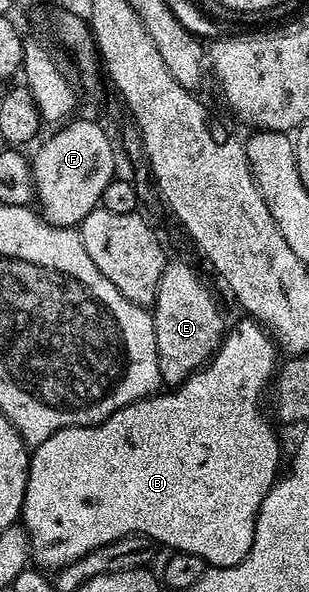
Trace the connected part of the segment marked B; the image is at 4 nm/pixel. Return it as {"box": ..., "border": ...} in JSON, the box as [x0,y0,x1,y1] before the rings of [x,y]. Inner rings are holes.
{"box":[21,321,281,568],"border":[[[242,321],[237,323],[232,330],[230,327],[224,333],[223,343],[219,345],[218,352],[196,374],[190,374],[181,385],[168,389],[166,392],[156,392],[137,400],[133,404],[113,412],[105,421],[98,422],[95,426],[61,428],[57,432],[53,432],[53,436],[49,436],[47,442],[42,442],[40,446],[36,446],[30,451],[31,463],[27,469],[21,525],[27,532],[30,542],[30,557],[36,567],[62,568],[81,560],[81,556],[93,552],[93,548],[101,548],[101,544],[109,544],[116,542],[118,538],[132,536],[149,538],[160,547],[168,546],[168,551],[171,552],[201,556],[201,560],[211,568],[235,566],[241,560],[245,560],[245,556],[253,544],[253,532],[261,508],[261,500],[265,500],[265,496],[275,485],[280,477],[281,469],[279,470],[279,438],[275,435],[274,428],[271,427],[272,419],[270,417],[267,419],[263,415],[262,406],[263,400],[265,402],[262,394],[268,393],[277,373],[277,361],[275,362],[277,347],[272,342],[271,335],[258,322]]]}

